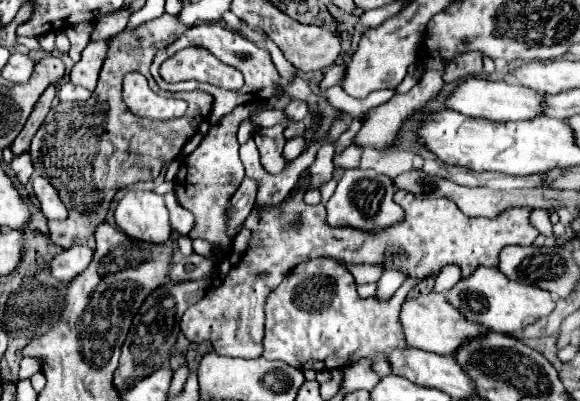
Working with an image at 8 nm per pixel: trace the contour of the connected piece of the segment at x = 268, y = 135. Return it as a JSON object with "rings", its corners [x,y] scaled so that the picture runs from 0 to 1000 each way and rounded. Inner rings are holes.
{"rings":[[[472,312],[466,322],[441,322],[438,352],[448,377],[448,406],[455,421],[466,421],[466,431],[479,431],[490,421],[493,401],[486,397],[486,367],[493,357],[490,347],[490,312]]]}

